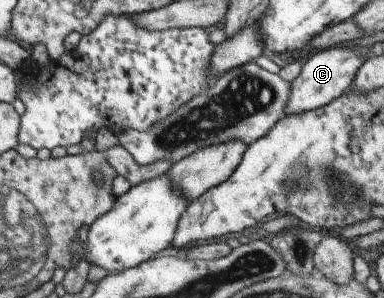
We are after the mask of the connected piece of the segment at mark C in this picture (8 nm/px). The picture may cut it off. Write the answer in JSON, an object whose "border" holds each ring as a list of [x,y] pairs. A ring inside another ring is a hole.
{"border":[[[350,45],[329,47],[308,55],[302,62],[300,73],[291,81],[287,105],[283,111],[284,116],[322,107],[342,95],[351,87],[356,70],[365,59]]]}

